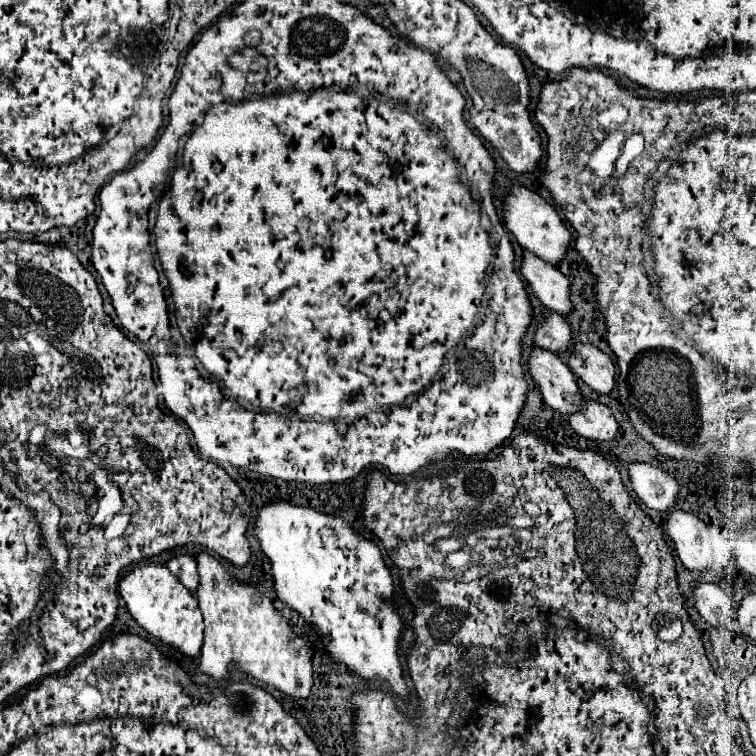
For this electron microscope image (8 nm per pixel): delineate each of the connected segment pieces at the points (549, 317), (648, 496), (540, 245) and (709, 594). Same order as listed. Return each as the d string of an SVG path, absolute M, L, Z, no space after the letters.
M546 311L546 319L536 331L536 345L556 355L570 351L572 349L572 331L566 319L554 311Z
M632 463L628 473L632 489L648 509L668 513L676 507L680 485L674 477L646 463Z
M516 185L516 187L512 187L510 195L506 195L506 199L504 199L504 219L506 219L508 231L516 237L516 241L526 251L534 253L536 257L540 257L542 261L546 261L554 267L560 265L560 261L564 259L564 255L572 243L572 233L548 201L544 201L538 193Z
M702 583L694 591L696 609L712 627L728 627L734 617L734 601L714 583Z

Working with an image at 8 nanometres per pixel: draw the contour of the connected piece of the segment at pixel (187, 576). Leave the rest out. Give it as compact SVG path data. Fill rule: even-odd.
M176 555L168 561L168 569L182 581L182 585L190 591L196 591L198 585L198 569L196 559L190 555Z

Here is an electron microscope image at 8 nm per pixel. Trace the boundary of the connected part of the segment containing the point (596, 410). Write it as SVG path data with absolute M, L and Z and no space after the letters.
M588 401L580 413L574 413L570 425L580 437L594 441L612 441L618 433L618 421L612 411L596 401Z

